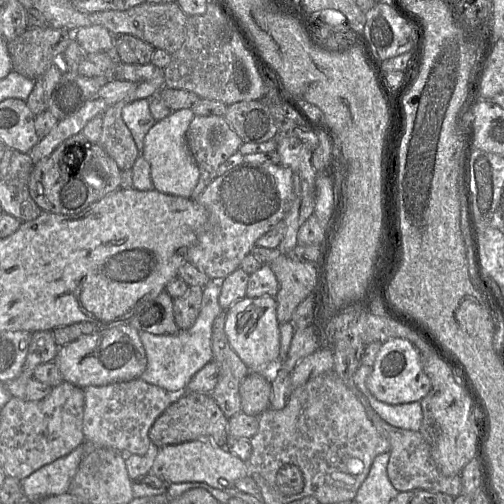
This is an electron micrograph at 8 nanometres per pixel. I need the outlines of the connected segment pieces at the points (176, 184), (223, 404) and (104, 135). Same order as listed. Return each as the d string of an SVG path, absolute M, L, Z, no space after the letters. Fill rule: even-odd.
M191 109L172 111L170 115L156 122L145 136L141 155L150 164L154 189L161 193L190 198L198 183L199 169L186 141L186 131L194 116Z
M223 311L214 319L212 324L212 361L214 361L218 367L218 381L215 388L211 392L211 396L218 404L224 415L229 419L234 415L242 412L239 386L241 381L250 371L229 344L224 330L225 320L226 312Z
M124 100L108 108L103 114L102 132L98 144L123 170L132 169L139 156L132 134L122 119Z

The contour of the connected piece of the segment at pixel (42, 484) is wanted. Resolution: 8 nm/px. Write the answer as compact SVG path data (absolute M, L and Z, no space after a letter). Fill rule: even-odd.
M83 443L68 455L61 457L22 480L22 493L25 499L38 502L47 496L68 492L72 479L85 456Z

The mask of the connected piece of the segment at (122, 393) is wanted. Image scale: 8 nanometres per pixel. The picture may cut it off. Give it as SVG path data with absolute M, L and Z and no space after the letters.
M140 378L82 389L85 397L83 414L85 441L99 448L113 449L123 455L151 457L155 453L157 448L153 446L148 434L155 420L171 404L173 396L170 393Z

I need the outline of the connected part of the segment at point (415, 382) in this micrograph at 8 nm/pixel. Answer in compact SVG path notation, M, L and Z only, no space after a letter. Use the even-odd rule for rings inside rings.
M392 338L382 344L366 385L376 399L387 404L420 401L431 390L431 382L423 369L419 350L404 338Z

